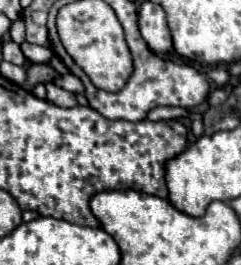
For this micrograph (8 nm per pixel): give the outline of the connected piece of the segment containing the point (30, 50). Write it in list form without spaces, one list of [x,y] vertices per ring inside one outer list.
[[[24,42],[20,48],[22,48],[22,52],[24,52],[26,60],[28,60],[28,62],[32,62],[32,64],[50,62],[50,58],[54,56],[48,48],[44,48],[44,46],[36,46],[36,44],[30,44],[30,42]]]

